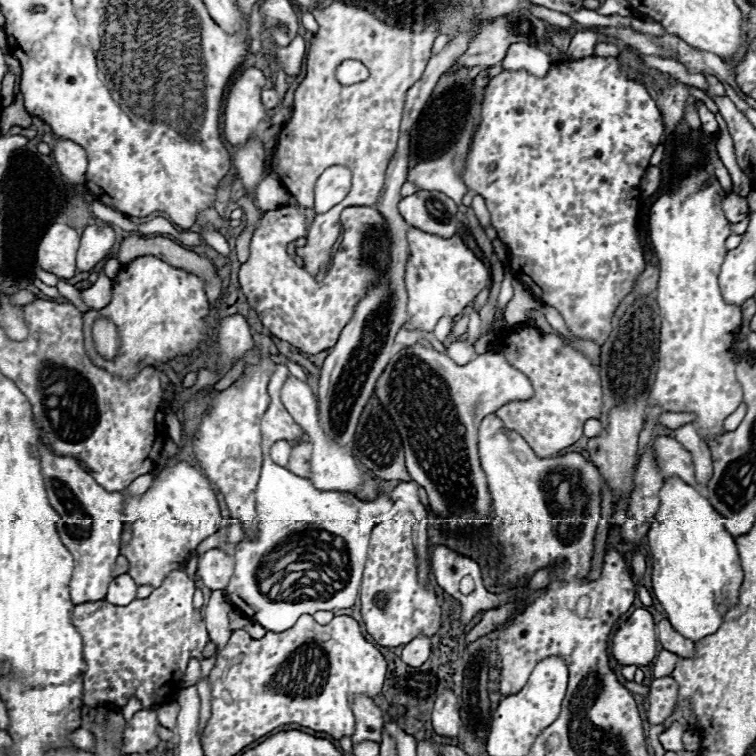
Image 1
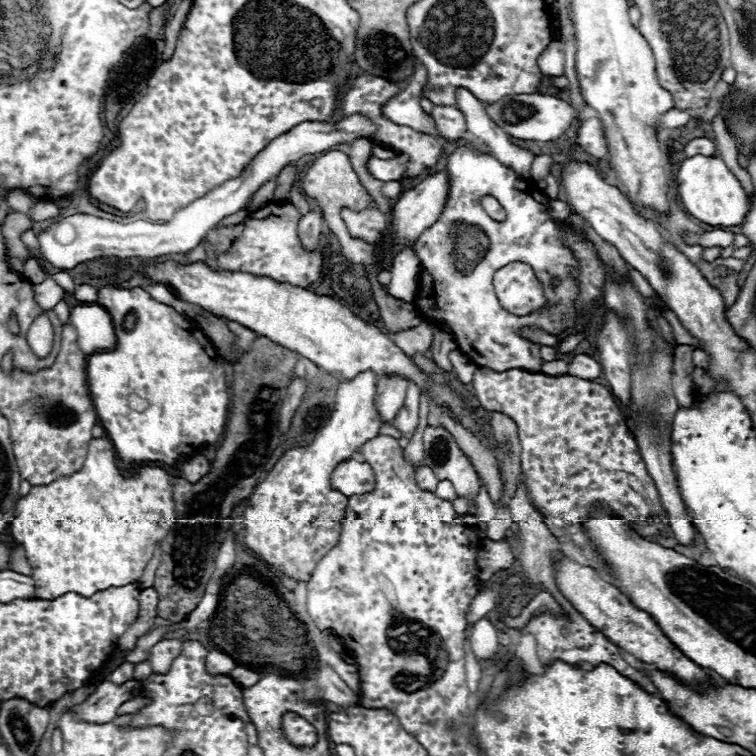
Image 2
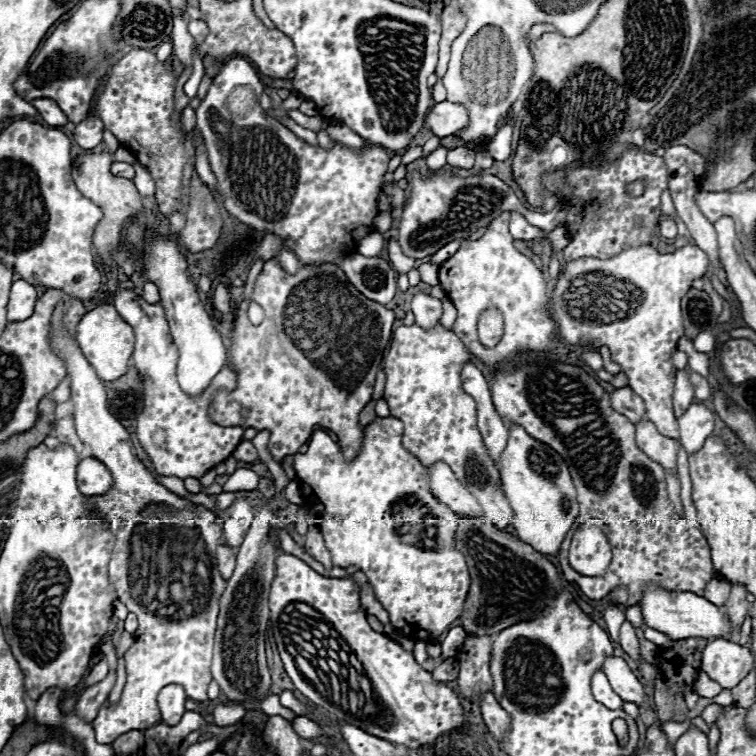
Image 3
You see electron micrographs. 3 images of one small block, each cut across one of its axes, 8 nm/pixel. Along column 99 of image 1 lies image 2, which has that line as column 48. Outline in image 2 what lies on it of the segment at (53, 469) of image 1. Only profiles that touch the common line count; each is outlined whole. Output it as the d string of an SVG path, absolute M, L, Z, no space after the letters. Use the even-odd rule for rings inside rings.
M92 438L86 460L78 472L62 476L48 486L32 486L30 492L16 502L16 512L10 520L10 536L16 546L24 548L26 560L32 566L34 598L54 600L66 592L88 598L110 586L122 588L138 582L156 546L174 526L172 484L174 478L158 466L142 466L138 474L126 474L116 464L112 442L108 438Z

